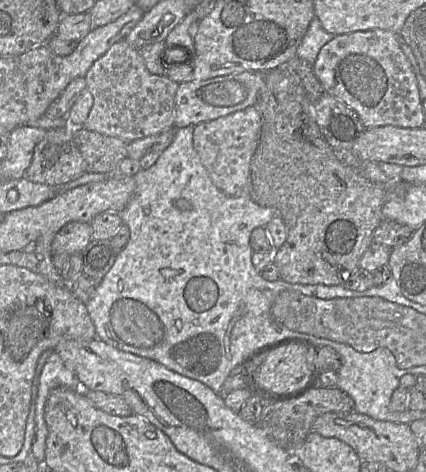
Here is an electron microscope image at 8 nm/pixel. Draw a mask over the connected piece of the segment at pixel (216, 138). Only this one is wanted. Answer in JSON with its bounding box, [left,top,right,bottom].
[193,106,262,196]

